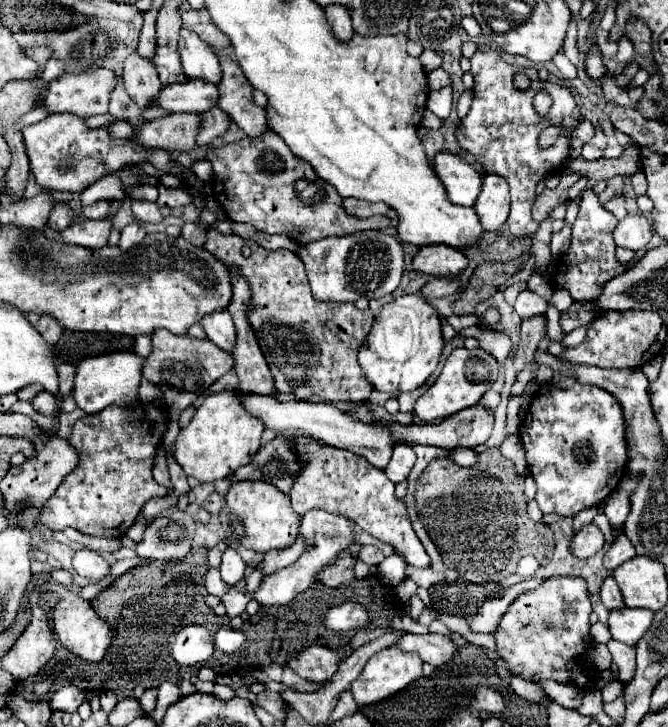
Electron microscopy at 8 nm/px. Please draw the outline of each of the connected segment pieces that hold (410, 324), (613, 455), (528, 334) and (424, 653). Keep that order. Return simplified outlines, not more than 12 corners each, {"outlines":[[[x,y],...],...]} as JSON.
{"outlines":[[[385,304],[359,350],[371,386],[417,390],[437,368],[437,310]],[[541,386],[519,436],[543,514],[603,504],[625,474],[623,410]],[[547,316],[523,320],[515,370],[533,360],[539,340],[547,332]],[[405,634],[395,648],[431,666],[449,662],[457,646],[439,634]]]}

